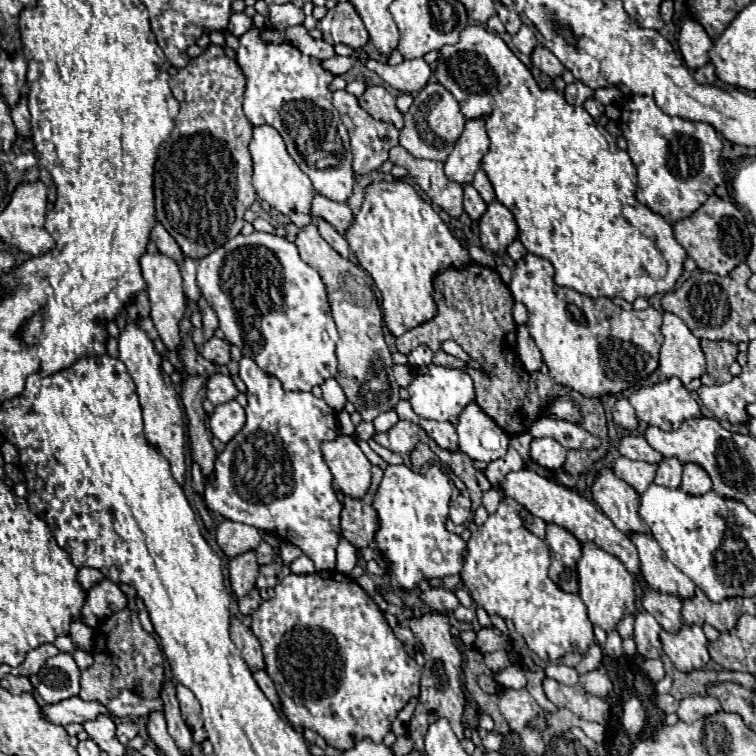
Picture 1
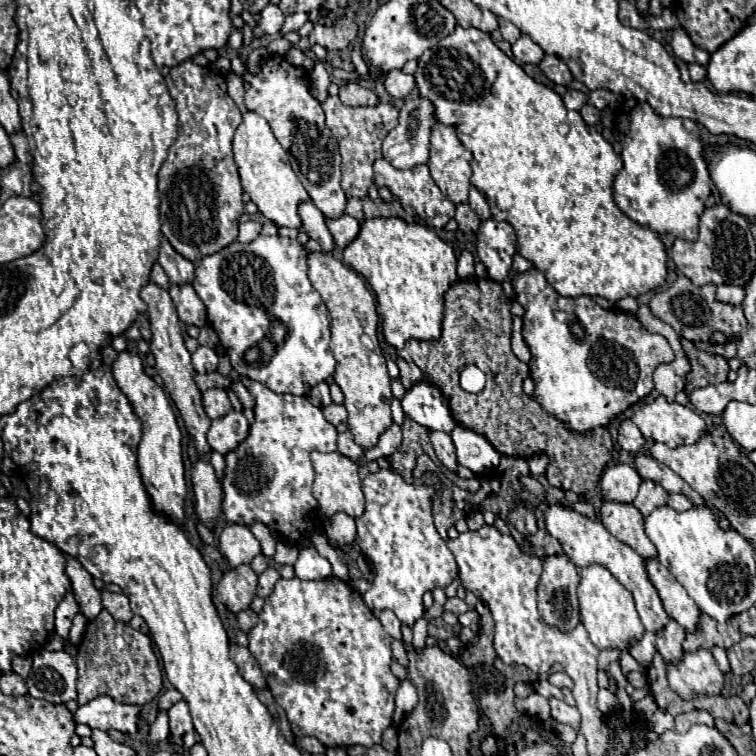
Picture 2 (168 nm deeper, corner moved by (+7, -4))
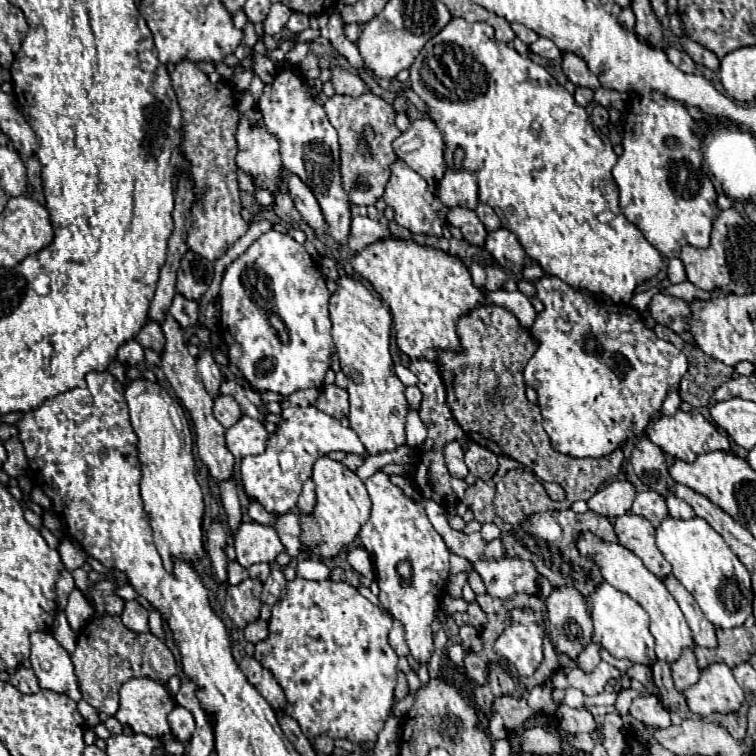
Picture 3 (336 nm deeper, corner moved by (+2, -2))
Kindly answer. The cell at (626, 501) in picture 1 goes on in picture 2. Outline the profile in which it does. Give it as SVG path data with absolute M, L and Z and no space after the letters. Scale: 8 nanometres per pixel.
M605 500L601 506L601 522L617 540L631 546L641 558L649 560L657 556L653 542L647 538L643 530L645 520L633 504Z

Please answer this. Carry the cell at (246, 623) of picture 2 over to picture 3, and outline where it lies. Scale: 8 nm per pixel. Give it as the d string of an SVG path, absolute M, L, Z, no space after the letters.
M254 620L254 622L250 622L250 624L244 628L244 636L246 636L246 640L252 642L252 644L260 642L262 638L266 638L266 634L268 634L268 626L266 626L264 620Z

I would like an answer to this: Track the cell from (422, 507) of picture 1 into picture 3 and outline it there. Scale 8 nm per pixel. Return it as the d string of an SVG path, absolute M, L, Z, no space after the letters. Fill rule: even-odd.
M376 472L364 480L366 490L372 500L372 512L368 522L360 530L360 540L376 564L376 582L380 588L378 600L382 606L402 622L406 632L406 644L416 662L428 662L434 644L430 624L434 620L434 610L440 606L444 586L450 576L450 550L442 536L430 526L422 502L408 498L384 472ZM408 560L412 564L412 576L408 582L396 572L398 562Z

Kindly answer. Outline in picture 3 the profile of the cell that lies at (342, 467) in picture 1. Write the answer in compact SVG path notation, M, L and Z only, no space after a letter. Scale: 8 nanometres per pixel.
M320 456L316 460L312 480L316 484L316 506L312 516L300 516L300 542L304 550L312 550L322 558L332 558L356 538L366 518L370 518L372 502L364 482L356 476L356 472L328 456Z

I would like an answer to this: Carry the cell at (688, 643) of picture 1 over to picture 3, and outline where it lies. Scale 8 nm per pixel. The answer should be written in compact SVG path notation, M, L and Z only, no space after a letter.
M714 662L700 672L700 680L684 690L688 708L706 718L712 712L736 712L744 702L744 692L738 686L732 670Z

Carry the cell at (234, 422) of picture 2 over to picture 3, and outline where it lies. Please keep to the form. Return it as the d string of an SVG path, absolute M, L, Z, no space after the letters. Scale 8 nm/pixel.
M242 414L242 418L226 430L226 448L236 460L242 460L248 454L262 454L266 448L266 438L268 432L262 422Z

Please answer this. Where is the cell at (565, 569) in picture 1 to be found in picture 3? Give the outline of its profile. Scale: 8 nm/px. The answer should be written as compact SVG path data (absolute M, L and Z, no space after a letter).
M558 586L546 598L548 632L554 648L574 658L592 640L592 620L582 592L574 586Z

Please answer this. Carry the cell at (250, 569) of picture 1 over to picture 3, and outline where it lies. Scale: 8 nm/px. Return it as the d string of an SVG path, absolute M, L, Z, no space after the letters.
M246 578L240 584L226 588L224 612L232 618L232 622L238 628L244 628L248 622L258 618L262 606L260 594L262 594L262 582L252 578Z

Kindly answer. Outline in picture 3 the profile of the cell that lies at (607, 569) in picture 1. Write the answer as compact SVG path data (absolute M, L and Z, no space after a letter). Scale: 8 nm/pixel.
M602 580L588 596L588 606L594 622L594 638L600 638L600 646L606 648L614 658L628 658L646 666L656 660L654 638L648 630L648 614L636 600Z

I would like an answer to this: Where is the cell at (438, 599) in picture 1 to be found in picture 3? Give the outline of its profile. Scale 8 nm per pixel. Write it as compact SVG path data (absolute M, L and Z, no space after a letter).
M490 594L476 596L476 598L474 598L474 602L476 602L476 604L478 604L486 614L490 614L490 612L500 612L500 608L502 608L502 604L504 604L504 600L490 598Z

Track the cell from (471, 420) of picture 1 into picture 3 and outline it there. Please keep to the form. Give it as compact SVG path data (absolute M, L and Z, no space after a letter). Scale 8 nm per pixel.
M468 442L468 450L464 452L464 456L470 474L474 474L476 478L490 480L498 470L498 456L476 442Z

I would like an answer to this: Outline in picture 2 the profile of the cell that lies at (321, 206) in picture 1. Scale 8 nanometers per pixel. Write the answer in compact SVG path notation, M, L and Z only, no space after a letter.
M343 214L337 220L327 220L327 228L339 248L345 248L347 244L351 244L359 234L359 222L347 214Z

